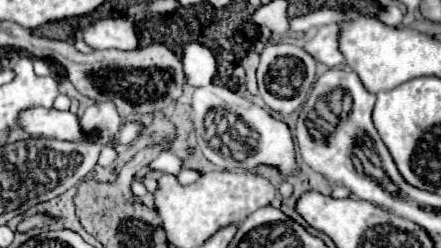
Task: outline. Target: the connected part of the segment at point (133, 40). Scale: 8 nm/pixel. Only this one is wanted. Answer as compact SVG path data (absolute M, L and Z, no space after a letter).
M126 18L98 20L92 26L80 30L86 44L94 48L116 48L116 50L136 50L140 46L140 36L134 22Z

